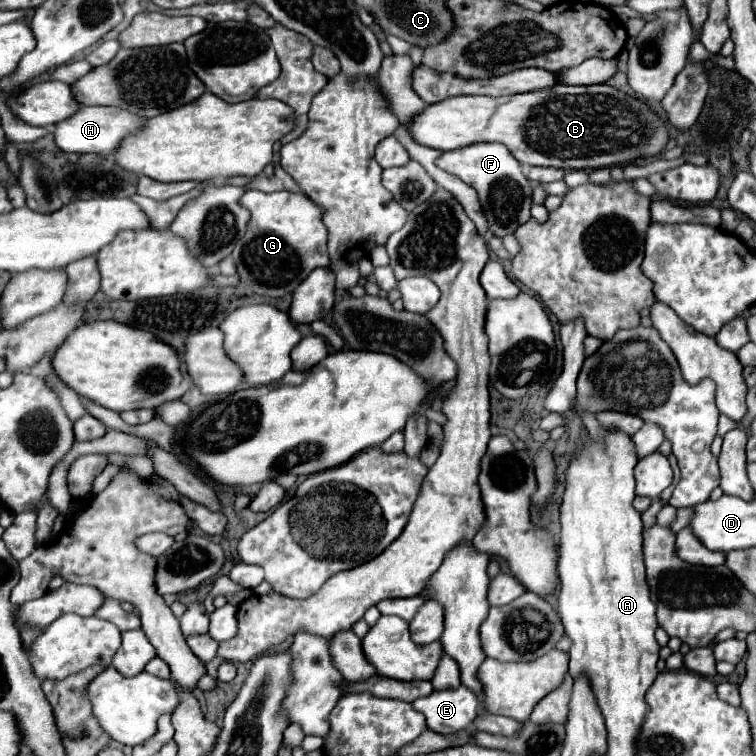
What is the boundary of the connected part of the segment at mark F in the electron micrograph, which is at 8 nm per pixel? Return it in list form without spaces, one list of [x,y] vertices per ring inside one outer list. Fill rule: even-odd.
[[[470,144],[458,150],[450,150],[444,152],[436,164],[458,176],[462,182],[470,184],[472,188],[476,188],[478,198],[480,198],[480,206],[482,206],[482,214],[488,220],[488,232],[492,236],[506,236],[506,234],[514,234],[514,230],[530,220],[530,206],[532,206],[532,192],[534,186],[532,182],[524,176],[522,164],[510,154],[510,150],[506,150],[506,146],[502,144]]]

